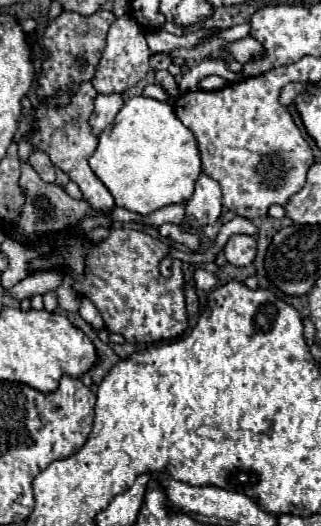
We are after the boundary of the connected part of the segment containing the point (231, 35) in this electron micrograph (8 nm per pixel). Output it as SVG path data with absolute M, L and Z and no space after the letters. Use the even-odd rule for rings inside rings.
M244 23L221 30L217 38L223 38L224 40L227 40L227 42L233 42L248 37L250 35L250 30L249 23Z

